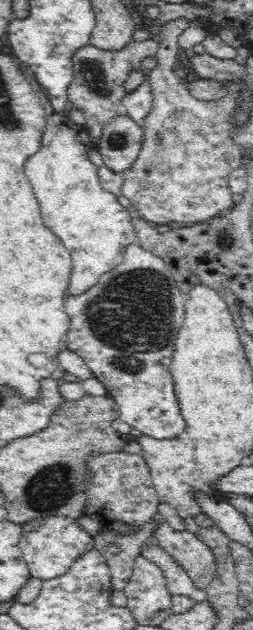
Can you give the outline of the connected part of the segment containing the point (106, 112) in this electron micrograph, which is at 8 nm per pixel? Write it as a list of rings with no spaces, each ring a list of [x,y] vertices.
[[[133,39],[123,49],[115,51],[88,45],[75,52],[72,57],[73,80],[67,90],[67,97],[69,102],[83,112],[86,117],[85,130],[93,140],[99,138],[105,122],[123,114],[121,100],[126,96],[124,84],[129,74],[134,70],[142,70],[147,74],[141,62],[144,58],[155,57],[157,52],[159,52],[159,43],[152,39],[143,42],[135,42]]]

